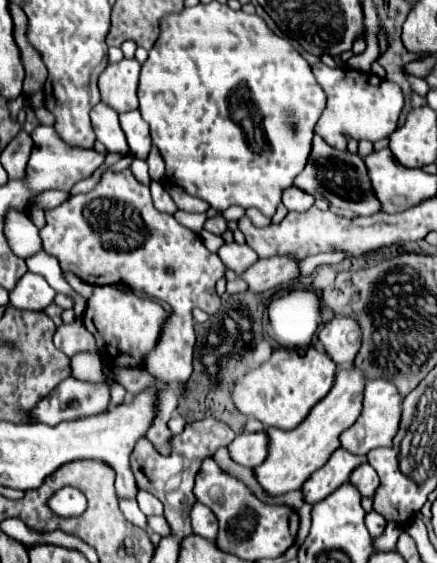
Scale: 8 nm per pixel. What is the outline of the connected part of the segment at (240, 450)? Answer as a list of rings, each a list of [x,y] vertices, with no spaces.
[[[266,431],[260,433],[242,433],[238,435],[232,445],[228,445],[230,455],[244,467],[258,467],[268,455],[268,435]]]

